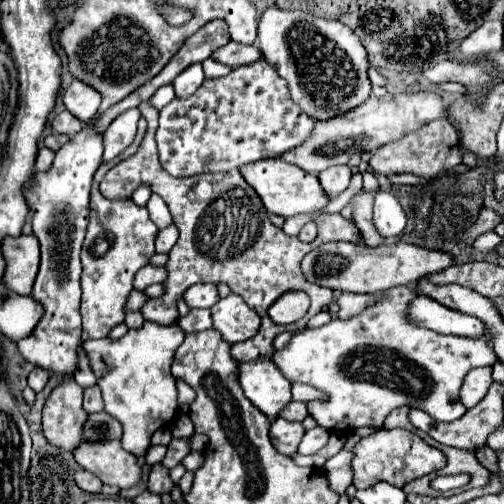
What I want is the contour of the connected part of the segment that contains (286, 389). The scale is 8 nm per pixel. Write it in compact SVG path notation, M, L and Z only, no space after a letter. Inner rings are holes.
M272 360L240 362L240 384L246 398L270 420L278 418L292 400L292 384Z

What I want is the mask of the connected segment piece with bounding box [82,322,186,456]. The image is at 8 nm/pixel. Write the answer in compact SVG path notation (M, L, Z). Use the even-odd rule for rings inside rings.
M144 322L144 326L140 330L128 330L126 336L122 336L120 340L110 342L109 338L98 340L87 340L82 343L84 351L90 360L90 365L96 378L98 378L98 386L102 388L102 396L104 396L104 410L110 412L110 416L114 416L122 426L124 426L124 436L122 436L122 446L126 452L136 456L136 448L150 448L150 438L152 434L162 428L168 426L178 412L178 400L176 400L176 382L174 376L170 372L170 366L174 362L174 352L176 348L184 342L184 330L178 324L172 326L160 326L160 324L150 324Z

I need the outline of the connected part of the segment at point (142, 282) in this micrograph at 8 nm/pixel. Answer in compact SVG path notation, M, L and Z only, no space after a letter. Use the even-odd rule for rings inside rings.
M144 266L136 278L134 278L134 288L136 290L144 290L146 286L150 284L156 284L156 282L164 282L166 280L166 270L164 268L156 268L156 266Z

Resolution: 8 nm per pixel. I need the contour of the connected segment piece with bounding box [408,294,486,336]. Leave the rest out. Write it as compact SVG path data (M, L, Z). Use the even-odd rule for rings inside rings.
M418 294L408 306L408 320L422 328L434 330L438 334L456 334L456 336L484 336L486 326L472 316L454 312L430 296Z

